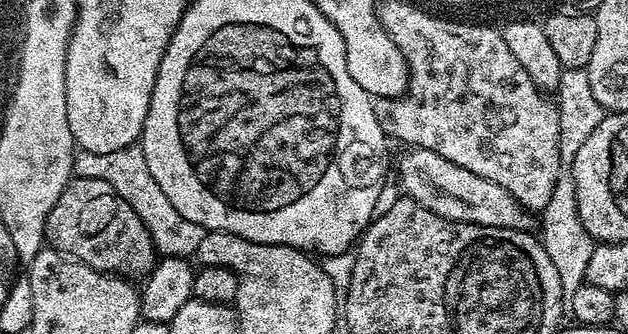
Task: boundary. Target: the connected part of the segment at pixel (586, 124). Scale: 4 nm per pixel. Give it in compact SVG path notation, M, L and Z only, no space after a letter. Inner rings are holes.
M567 68L563 69L559 76L559 86L556 89L556 105L559 110L559 164L560 175L555 182L554 194L546 207L541 209L542 228L544 236L541 243L550 255L554 268L558 271L558 278L562 284L565 301L569 300L574 290L585 283L586 267L590 264L590 257L596 242L582 226L577 214L576 195L574 194L574 182L569 173L574 164L574 157L586 139L593 134L598 123L602 122L606 115L606 109L601 106L594 94L591 93L589 74L587 69Z

